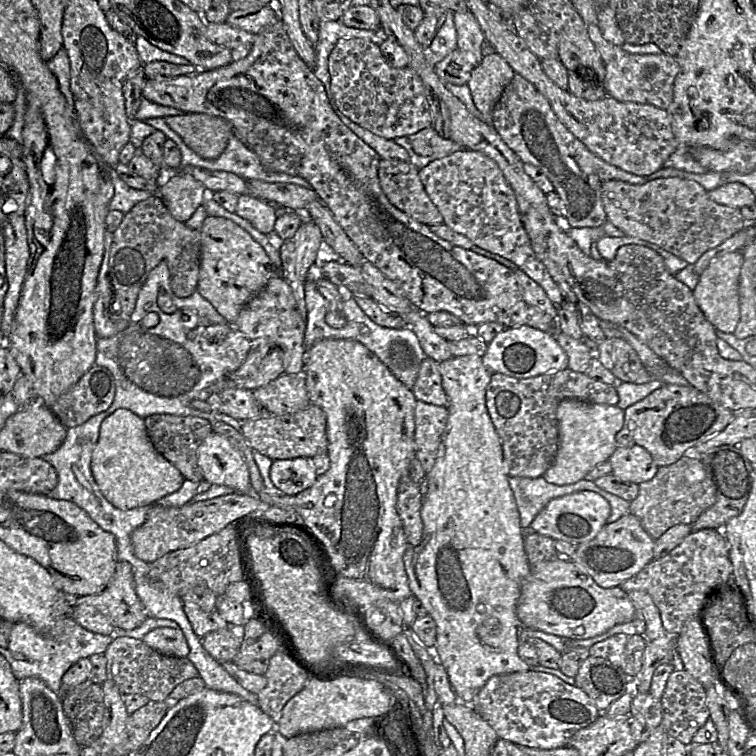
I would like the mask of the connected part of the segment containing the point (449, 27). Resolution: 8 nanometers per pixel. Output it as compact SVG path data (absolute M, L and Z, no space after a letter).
M448 12L437 19L438 31L431 44L424 47L427 63L435 66L448 54L458 48L457 32L454 24L453 12Z

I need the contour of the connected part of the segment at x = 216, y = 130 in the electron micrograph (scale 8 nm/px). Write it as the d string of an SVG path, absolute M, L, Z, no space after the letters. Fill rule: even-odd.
M206 113L168 116L164 121L190 149L208 160L217 159L234 135L234 128L229 121Z

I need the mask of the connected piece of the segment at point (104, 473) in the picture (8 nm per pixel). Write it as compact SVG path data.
M125 408L115 410L103 420L91 456L91 472L103 496L120 510L154 505L159 499L180 489L185 481L181 472L153 447L144 419Z

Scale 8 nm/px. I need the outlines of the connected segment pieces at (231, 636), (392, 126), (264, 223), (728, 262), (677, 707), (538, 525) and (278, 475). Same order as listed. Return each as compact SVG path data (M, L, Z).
M229 624L229 628L210 632L201 638L202 645L220 664L233 662L243 641L243 626Z
M357 37L339 39L329 54L328 70L337 109L370 132L394 139L431 126L429 99L421 78L408 66L390 66L378 43Z
M250 194L239 195L235 213L265 235L274 231L276 211L272 204L264 200Z
M741 250L725 254L713 260L699 276L698 283L692 290L697 305L706 319L718 331L733 333L739 322L739 282L743 261Z
M675 669L671 672L661 697L661 726L668 736L674 737L686 746L692 744L695 733L710 718L706 703L706 689L689 672Z
M580 491L552 499L534 518L529 531L548 536L553 540L563 540L582 544L595 538L607 523L610 515L609 502L596 492Z
M310 457L273 460L270 470L273 484L287 495L296 495L311 487L318 478Z

